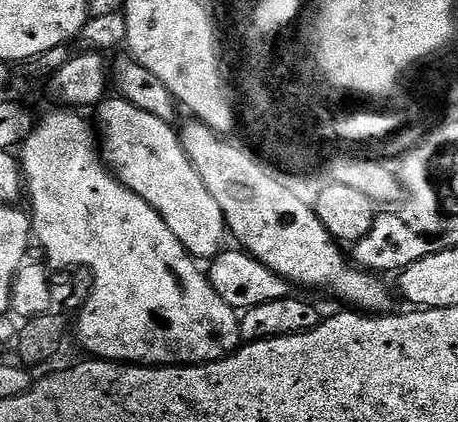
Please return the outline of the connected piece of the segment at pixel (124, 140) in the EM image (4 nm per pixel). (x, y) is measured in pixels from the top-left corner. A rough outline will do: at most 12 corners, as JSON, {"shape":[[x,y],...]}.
{"shape":[[99,102],[100,153],[191,258],[217,258],[224,212],[179,131]]}

